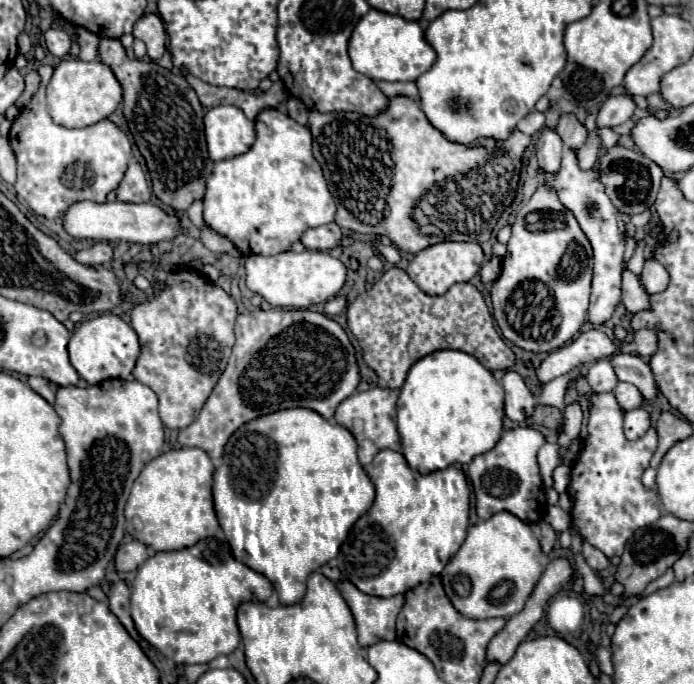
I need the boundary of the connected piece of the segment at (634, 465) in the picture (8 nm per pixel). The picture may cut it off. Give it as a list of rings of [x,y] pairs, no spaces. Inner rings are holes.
[[[594,394],[592,412],[588,420],[588,438],[572,466],[572,482],[568,494],[574,500],[572,524],[580,530],[582,538],[602,550],[608,558],[622,556],[626,542],[638,528],[656,522],[662,514],[660,498],[656,492],[646,490],[640,482],[642,472],[656,450],[656,430],[650,428],[644,438],[626,440],[622,432],[624,410],[618,406],[614,394]]]

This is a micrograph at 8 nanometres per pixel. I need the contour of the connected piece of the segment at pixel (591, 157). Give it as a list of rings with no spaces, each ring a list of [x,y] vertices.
[[[590,132],[586,144],[578,150],[578,160],[580,160],[580,168],[588,170],[588,168],[594,168],[596,162],[598,162],[598,156],[600,156],[600,148],[602,144],[596,144],[596,134]]]

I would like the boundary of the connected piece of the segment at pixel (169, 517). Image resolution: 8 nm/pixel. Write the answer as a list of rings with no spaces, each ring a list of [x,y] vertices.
[[[178,448],[154,458],[150,464],[144,466],[144,470],[140,472],[140,476],[132,486],[132,494],[126,504],[126,531],[136,540],[154,548],[156,552],[188,548],[198,540],[214,536],[218,528],[218,520],[212,500],[212,474],[214,474],[212,460],[200,448]]]

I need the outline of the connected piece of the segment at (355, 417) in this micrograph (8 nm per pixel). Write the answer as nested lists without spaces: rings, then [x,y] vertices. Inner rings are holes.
[[[372,388],[368,392],[352,394],[350,398],[346,398],[338,406],[334,420],[340,426],[344,426],[346,430],[350,430],[352,436],[356,438],[356,442],[358,442],[358,460],[360,460],[362,466],[370,464],[372,458],[384,448],[390,448],[390,450],[396,450],[396,452],[402,450],[400,436],[398,436],[398,430],[396,430],[396,400],[398,400],[398,392],[394,392],[394,390],[390,390],[390,388]]]

